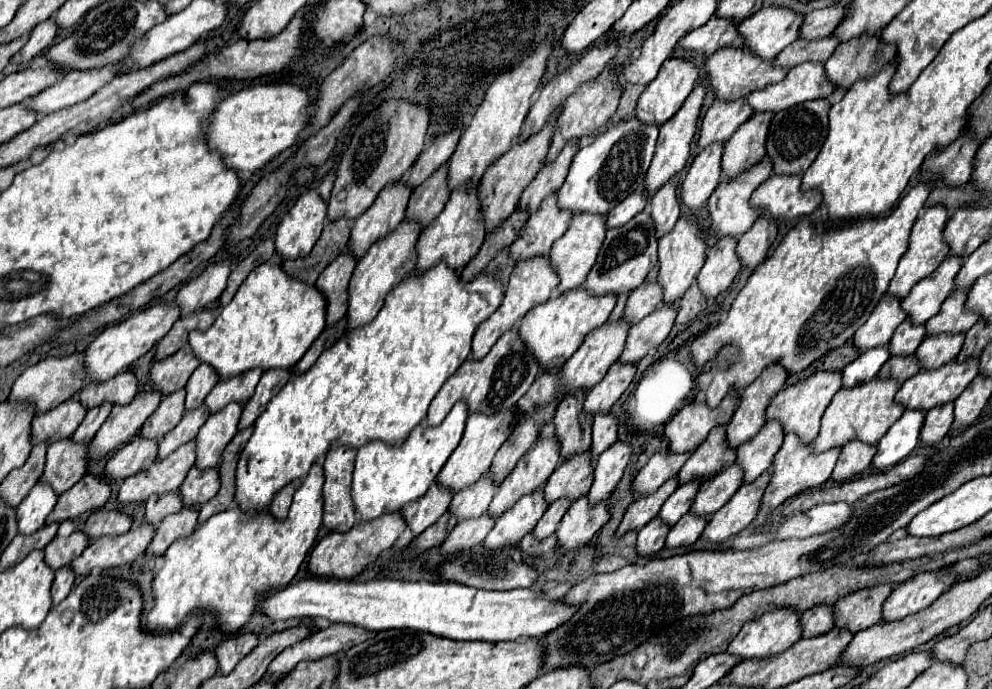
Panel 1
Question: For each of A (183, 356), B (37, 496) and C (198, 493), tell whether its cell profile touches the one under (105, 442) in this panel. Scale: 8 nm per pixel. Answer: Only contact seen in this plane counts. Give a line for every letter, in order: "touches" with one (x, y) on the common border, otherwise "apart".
A: touches (158, 390)
B: apart
C: apart

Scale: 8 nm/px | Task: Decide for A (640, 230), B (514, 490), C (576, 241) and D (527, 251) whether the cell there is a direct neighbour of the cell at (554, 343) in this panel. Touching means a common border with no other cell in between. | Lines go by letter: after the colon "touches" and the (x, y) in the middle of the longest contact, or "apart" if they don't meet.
A: touches (598, 295)
B: apart
C: touches (569, 290)
D: apart

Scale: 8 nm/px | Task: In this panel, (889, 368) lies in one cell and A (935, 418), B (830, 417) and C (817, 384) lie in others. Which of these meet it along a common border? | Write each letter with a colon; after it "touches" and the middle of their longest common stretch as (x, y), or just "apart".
A: apart
B: touches (889, 377)
C: apart

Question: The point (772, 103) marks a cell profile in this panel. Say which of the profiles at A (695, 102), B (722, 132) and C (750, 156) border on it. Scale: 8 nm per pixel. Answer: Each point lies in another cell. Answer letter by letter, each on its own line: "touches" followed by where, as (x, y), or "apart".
A: apart
B: touches (749, 105)
C: touches (764, 111)

